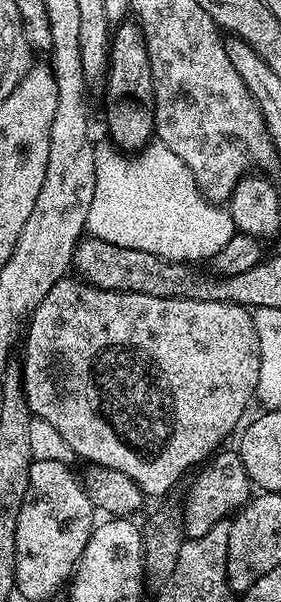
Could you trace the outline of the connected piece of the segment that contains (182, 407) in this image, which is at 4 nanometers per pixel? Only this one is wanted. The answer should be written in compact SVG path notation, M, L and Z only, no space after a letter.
M76 277L62 278L52 286L50 293L46 293L46 297L42 297L26 323L26 334L22 339L24 396L35 418L50 421L50 425L54 425L54 429L62 433L62 441L70 445L73 456L81 455L82 458L88 459L84 461L89 464L126 473L130 481L142 488L145 496L164 495L190 467L194 469L203 464L223 444L220 442L235 429L236 422L244 415L244 410L254 403L260 372L260 342L258 323L252 320L252 315L249 308L239 307L236 303L167 299L133 291L107 291L92 287Z

